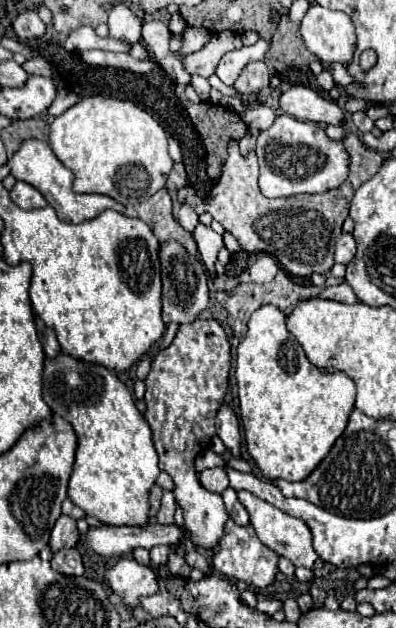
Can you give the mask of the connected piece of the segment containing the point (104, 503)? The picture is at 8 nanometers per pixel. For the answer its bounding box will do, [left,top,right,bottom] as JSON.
[42,351,160,525]

